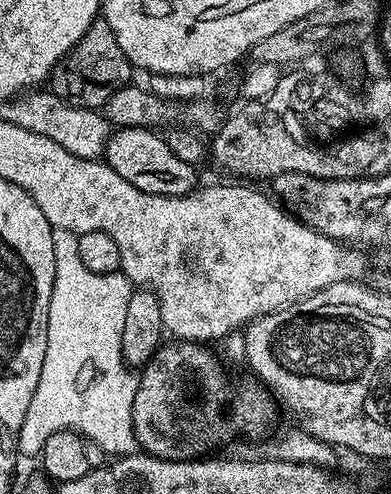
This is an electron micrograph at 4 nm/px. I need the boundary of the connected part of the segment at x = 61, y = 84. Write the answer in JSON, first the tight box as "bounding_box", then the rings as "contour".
{"bounding_box":[50,19,134,111],"contour":[[[98,19],[53,69],[50,92],[74,107],[100,111],[116,91],[133,80],[132,73],[134,66],[126,59],[122,47],[118,47],[118,39],[114,39],[110,23]]]}

